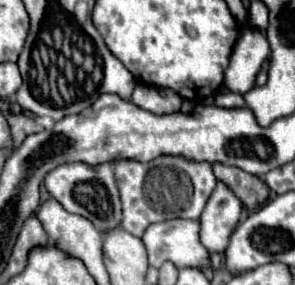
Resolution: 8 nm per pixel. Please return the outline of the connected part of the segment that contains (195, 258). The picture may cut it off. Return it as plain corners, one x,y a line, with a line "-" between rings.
167,220
159,224
151,224
143,234
143,244
149,254
149,264
161,268
163,262
171,260
177,268
199,268
209,264
209,254
205,252
203,244
199,242
199,222
197,220

